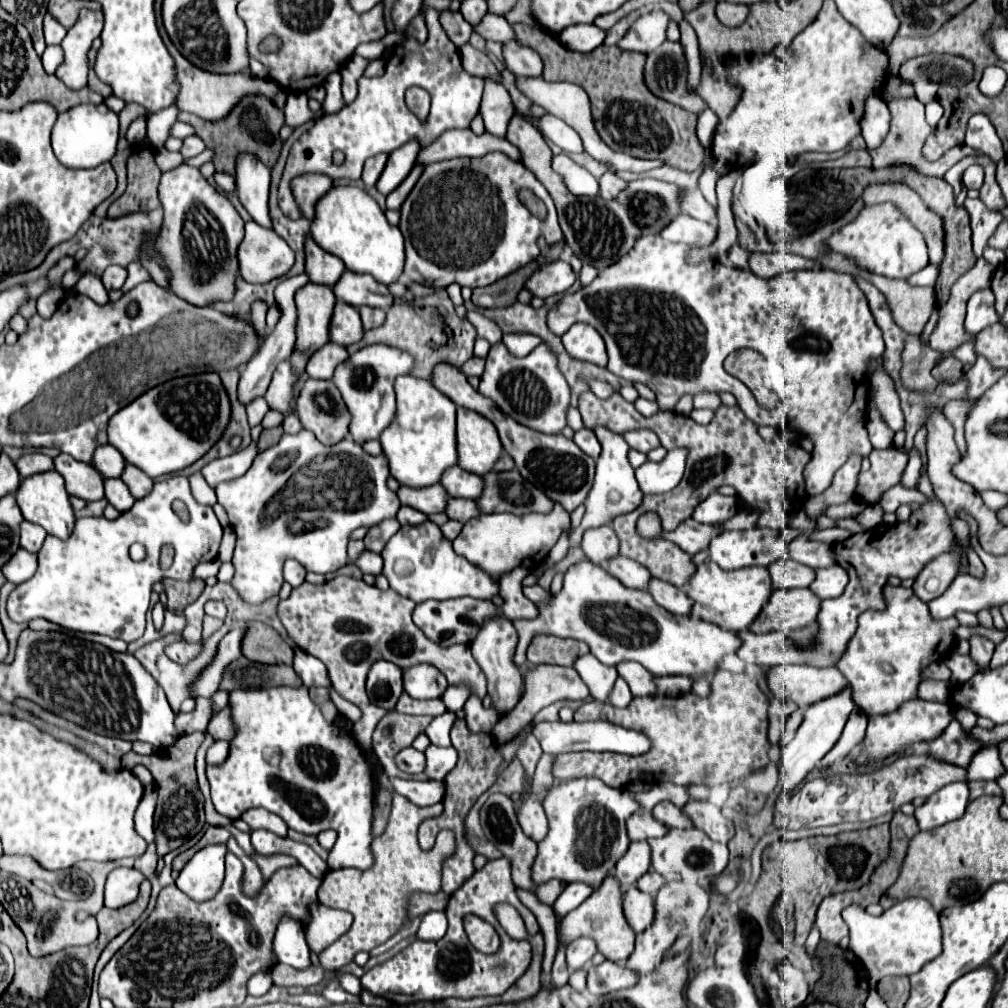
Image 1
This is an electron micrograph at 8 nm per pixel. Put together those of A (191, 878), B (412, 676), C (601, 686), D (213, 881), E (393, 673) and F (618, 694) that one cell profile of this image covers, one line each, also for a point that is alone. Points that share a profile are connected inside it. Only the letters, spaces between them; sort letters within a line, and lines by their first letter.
A D
B
C
E
F

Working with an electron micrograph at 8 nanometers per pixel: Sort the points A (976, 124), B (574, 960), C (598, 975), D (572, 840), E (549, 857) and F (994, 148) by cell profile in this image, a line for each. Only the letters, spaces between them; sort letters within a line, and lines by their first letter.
A F
B
C
D E

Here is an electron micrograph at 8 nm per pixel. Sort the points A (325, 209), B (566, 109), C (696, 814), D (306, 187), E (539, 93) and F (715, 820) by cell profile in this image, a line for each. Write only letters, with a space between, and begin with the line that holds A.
A
B E
C F
D

